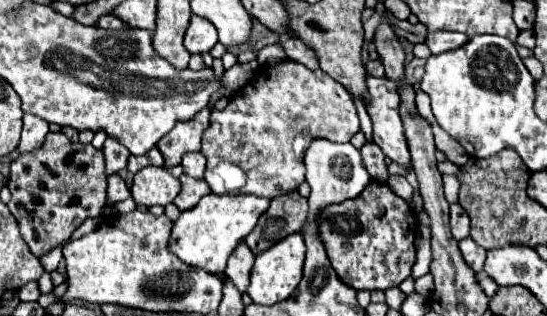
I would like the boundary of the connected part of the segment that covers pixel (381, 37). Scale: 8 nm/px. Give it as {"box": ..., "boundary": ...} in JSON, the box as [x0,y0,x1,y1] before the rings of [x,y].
{"box":[373,23,405,81],"boundary":[[[381,23],[381,25],[375,29],[373,41],[375,41],[377,53],[379,53],[381,61],[383,61],[387,79],[391,79],[391,81],[401,81],[401,79],[403,79],[403,67],[405,67],[405,63],[403,63],[403,61],[405,61],[405,51],[403,51],[399,39],[395,37],[391,25]]]}

